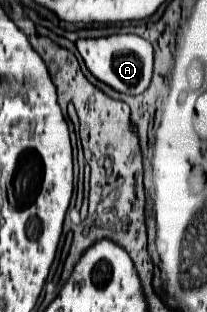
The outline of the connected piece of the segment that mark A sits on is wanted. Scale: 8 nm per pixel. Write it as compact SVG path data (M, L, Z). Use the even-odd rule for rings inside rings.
M111 35L101 39L79 39L77 51L81 53L93 77L103 81L125 95L143 93L153 77L153 45L139 35Z

